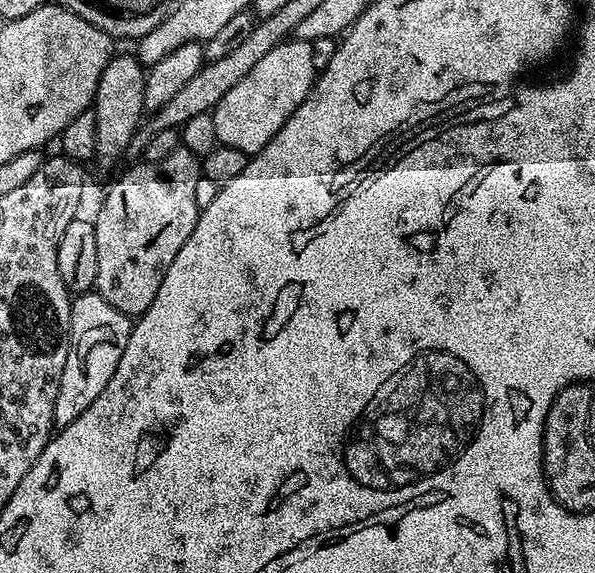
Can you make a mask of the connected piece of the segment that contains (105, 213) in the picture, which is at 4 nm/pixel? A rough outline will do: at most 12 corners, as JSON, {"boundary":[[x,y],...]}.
{"boundary":[[140,162],[94,216],[94,291],[139,318],[202,209],[202,164]]}

